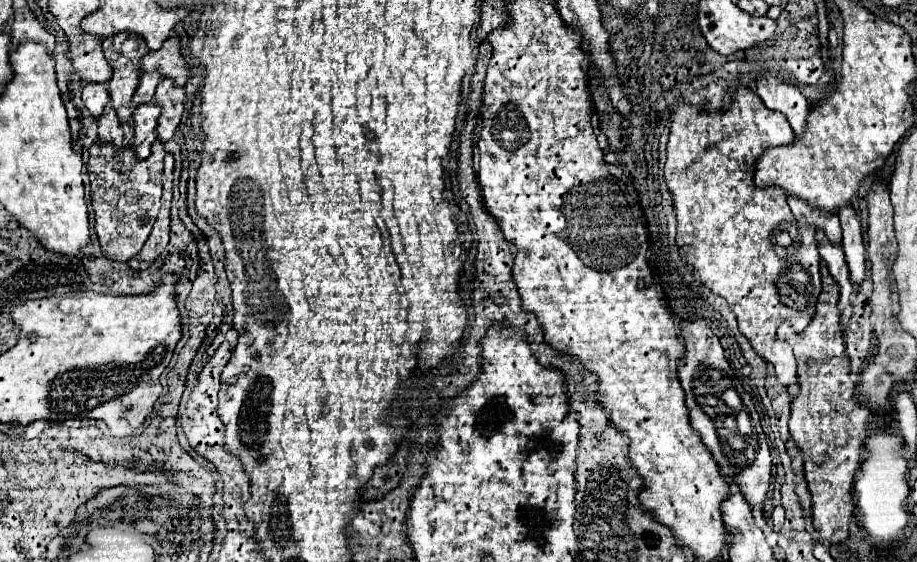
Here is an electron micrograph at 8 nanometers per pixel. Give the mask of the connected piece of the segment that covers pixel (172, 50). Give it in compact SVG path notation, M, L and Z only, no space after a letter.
M168 38L160 50L148 52L140 60L140 74L146 74L146 72L158 72L164 78L170 78L176 86L184 86L190 72L180 54L180 40Z

